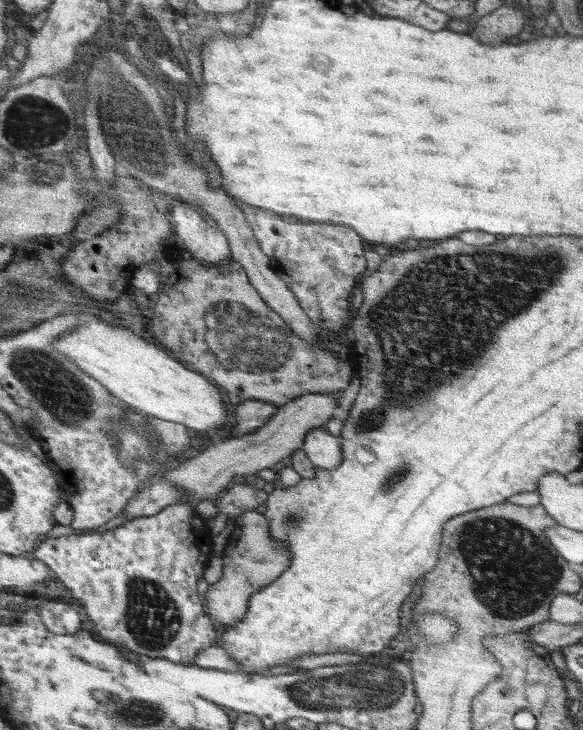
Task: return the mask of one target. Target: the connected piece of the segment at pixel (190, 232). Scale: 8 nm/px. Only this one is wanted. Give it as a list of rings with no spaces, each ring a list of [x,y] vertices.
[[[178,202],[171,208],[171,219],[176,234],[184,241],[194,259],[202,263],[218,264],[230,259],[229,239],[218,227],[210,227],[203,219],[204,214],[191,204]]]

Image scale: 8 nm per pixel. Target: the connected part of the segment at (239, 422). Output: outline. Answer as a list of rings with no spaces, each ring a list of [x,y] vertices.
[[[248,399],[244,403],[235,406],[233,410],[233,422],[230,427],[232,436],[242,436],[257,431],[264,427],[269,418],[280,408],[268,404],[267,401]]]

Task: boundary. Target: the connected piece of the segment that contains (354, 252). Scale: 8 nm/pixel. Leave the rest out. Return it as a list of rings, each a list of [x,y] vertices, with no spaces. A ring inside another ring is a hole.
[[[245,202],[240,204],[261,245],[261,251],[270,257],[270,268],[297,296],[314,327],[338,332],[350,320],[348,298],[356,286],[356,276],[366,270],[362,238],[352,228],[342,224],[312,221],[286,224],[278,213]]]

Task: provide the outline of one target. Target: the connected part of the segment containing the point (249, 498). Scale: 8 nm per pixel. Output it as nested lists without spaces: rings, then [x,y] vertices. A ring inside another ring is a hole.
[[[232,482],[213,501],[218,509],[217,515],[205,521],[211,533],[217,535],[228,524],[228,518],[236,522],[237,518],[246,511],[255,510],[257,506],[266,503],[266,492],[262,492],[254,486],[237,485]]]

